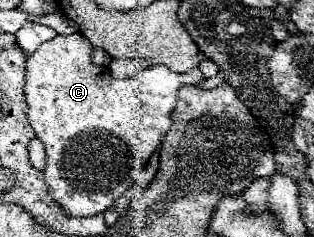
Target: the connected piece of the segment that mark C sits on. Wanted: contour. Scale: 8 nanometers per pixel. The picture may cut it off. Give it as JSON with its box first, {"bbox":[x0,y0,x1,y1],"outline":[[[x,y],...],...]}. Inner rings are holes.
{"bbox":[24,33,206,217],"outline":[[[80,33],[56,35],[26,57],[28,73],[24,93],[30,107],[28,121],[46,147],[44,179],[48,193],[62,207],[62,213],[70,217],[90,217],[110,209],[114,201],[134,185],[136,173],[146,167],[150,155],[168,133],[170,113],[174,111],[180,85],[206,81],[198,67],[178,75],[162,65],[148,67],[130,79],[114,79],[106,67],[90,61],[92,49],[92,43]]]}

